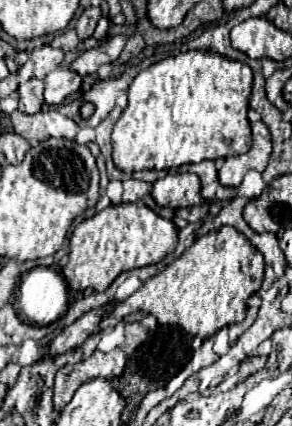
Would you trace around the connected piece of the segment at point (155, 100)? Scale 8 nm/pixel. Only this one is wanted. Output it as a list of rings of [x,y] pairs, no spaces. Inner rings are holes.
[[[188,50],[178,56],[170,56],[142,70],[130,90],[128,108],[118,118],[112,132],[114,164],[124,172],[136,170],[168,170],[182,164],[194,164],[202,160],[216,160],[238,156],[250,150],[252,132],[248,122],[248,96],[252,90],[252,70],[248,64],[222,58],[214,50]]]

